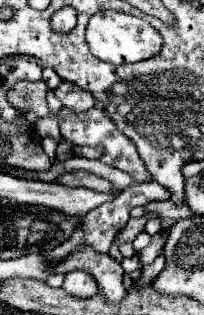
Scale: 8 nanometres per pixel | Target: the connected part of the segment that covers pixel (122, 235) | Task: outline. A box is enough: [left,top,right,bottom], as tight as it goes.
[117,213,157,245]

